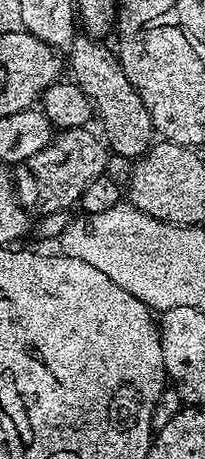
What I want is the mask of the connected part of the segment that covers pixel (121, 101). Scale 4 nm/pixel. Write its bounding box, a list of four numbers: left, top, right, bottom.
[69,34,156,158]

